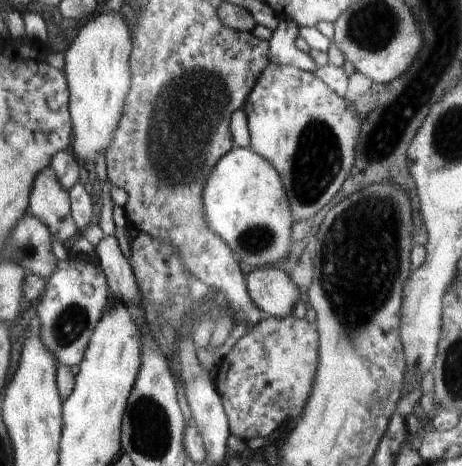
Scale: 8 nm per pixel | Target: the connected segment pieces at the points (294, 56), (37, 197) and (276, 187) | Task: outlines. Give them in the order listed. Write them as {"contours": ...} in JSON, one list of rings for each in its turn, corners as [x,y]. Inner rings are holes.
{"contours":[[[[288,19],[280,20],[269,40],[269,62],[295,66],[300,70],[314,73],[318,66],[308,53],[296,47],[299,26]]],[[[51,164],[36,175],[28,214],[43,222],[58,242],[74,242],[80,237],[71,213],[69,191],[60,184]]],[[[232,147],[217,163],[209,174],[203,190],[203,205],[205,221],[209,229],[220,235],[220,238],[230,247],[233,254],[252,266],[269,266],[288,258],[290,240],[292,240],[293,219],[290,205],[277,170],[251,147]]]]}

